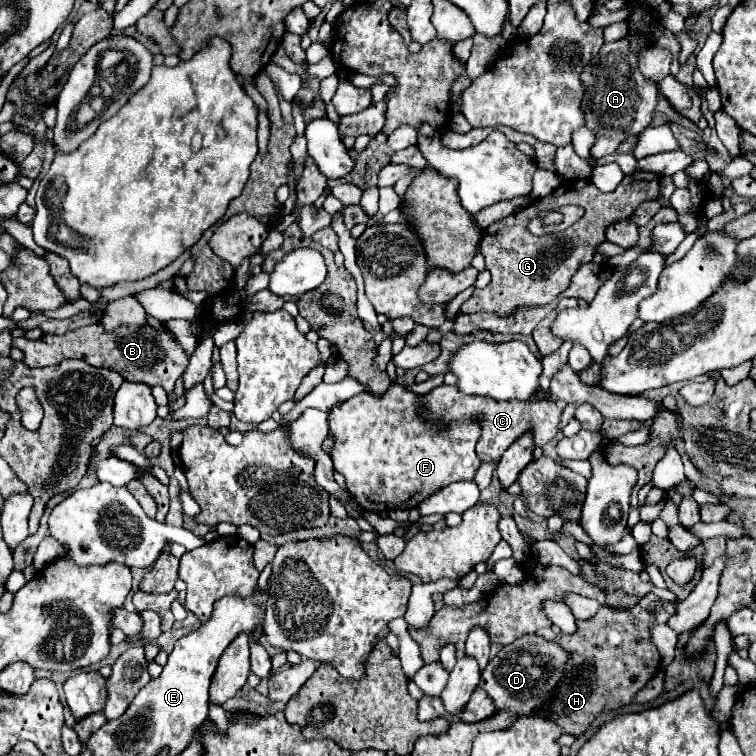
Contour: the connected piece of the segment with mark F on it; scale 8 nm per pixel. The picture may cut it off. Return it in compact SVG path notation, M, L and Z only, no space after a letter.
M394 383L384 395L372 395L364 391L340 405L334 405L328 411L330 435L334 437L334 445L330 451L334 469L344 475L348 493L364 511L382 513L390 509L412 509L450 483L474 479L482 463L476 453L476 443L480 439L480 419L452 421L446 425L432 423L428 415L430 413L424 407L422 397L400 383Z

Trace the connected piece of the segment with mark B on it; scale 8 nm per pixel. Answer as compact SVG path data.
M86 325L76 331L68 331L66 335L44 335L38 341L18 337L14 339L14 345L24 353L24 363L28 367L48 367L58 365L62 359L82 359L92 367L120 371L126 381L146 383L150 387L162 385L168 393L174 391L174 383L188 365L188 357L176 339L166 329L154 327L120 327L108 333L100 325Z

